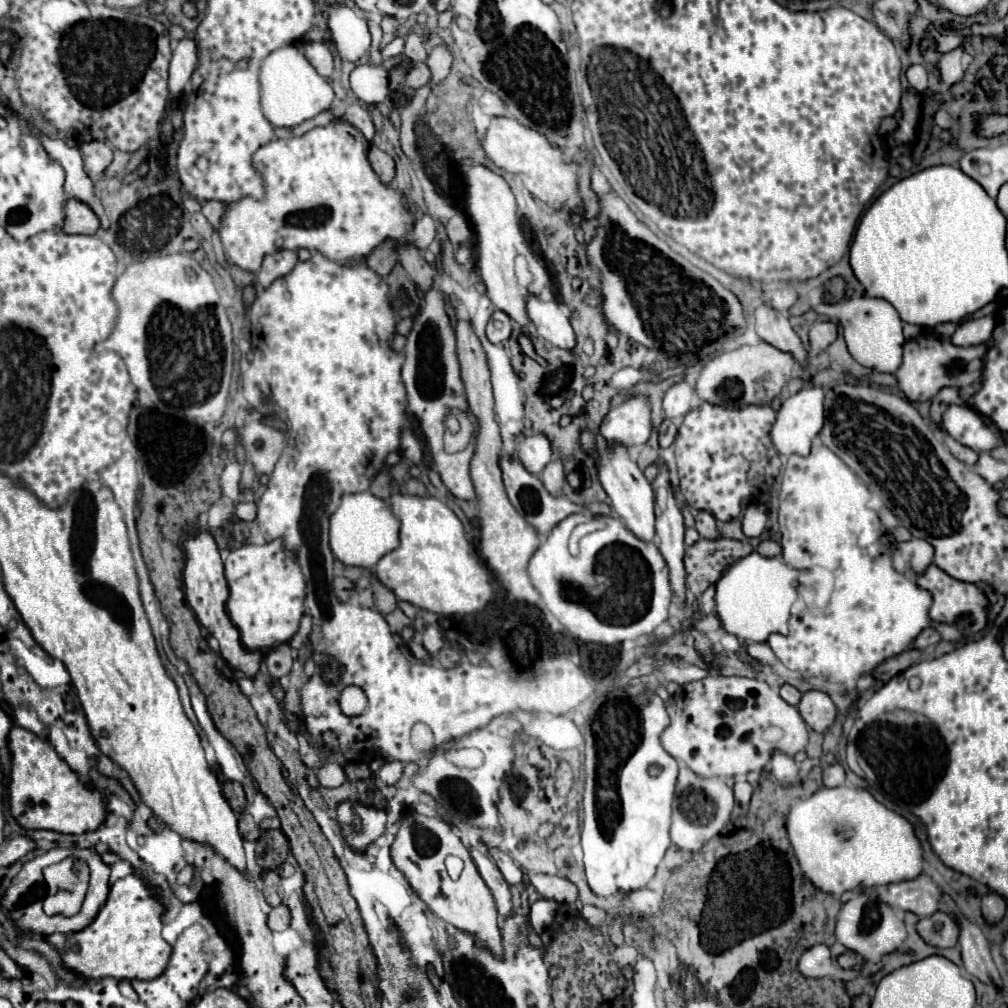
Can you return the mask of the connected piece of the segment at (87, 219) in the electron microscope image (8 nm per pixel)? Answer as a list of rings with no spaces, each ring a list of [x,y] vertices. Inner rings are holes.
[[[70,198],[64,206],[64,232],[66,234],[96,234],[96,230],[100,228],[100,222],[98,222],[98,216],[86,206],[86,204],[80,204],[78,200]]]

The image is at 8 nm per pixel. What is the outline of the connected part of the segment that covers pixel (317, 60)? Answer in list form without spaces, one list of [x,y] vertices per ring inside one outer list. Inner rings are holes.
[[[304,42],[302,52],[308,58],[308,62],[312,62],[312,66],[316,68],[316,72],[320,76],[328,78],[334,72],[334,56],[332,56],[332,50],[328,48],[328,44],[324,44],[324,42]]]

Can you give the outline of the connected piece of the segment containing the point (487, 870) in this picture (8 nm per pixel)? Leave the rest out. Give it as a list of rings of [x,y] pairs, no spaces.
[[[470,850],[470,854],[472,854],[472,858],[474,858],[476,866],[478,866],[478,872],[482,874],[486,886],[494,894],[500,920],[508,918],[508,914],[512,914],[512,910],[514,910],[514,902],[512,902],[512,894],[510,894],[510,884],[504,880],[500,870],[484,854],[480,854],[478,850]]]

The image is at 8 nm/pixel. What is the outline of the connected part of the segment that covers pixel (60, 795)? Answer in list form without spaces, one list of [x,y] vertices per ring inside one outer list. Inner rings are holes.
[[[14,726],[8,734],[8,748],[12,752],[12,770],[8,782],[10,812],[22,828],[84,834],[88,830],[96,830],[104,822],[106,810],[100,794],[90,786],[80,784],[78,774],[68,768],[48,740],[38,738],[26,728]],[[26,800],[34,800],[34,808],[26,808]]]

